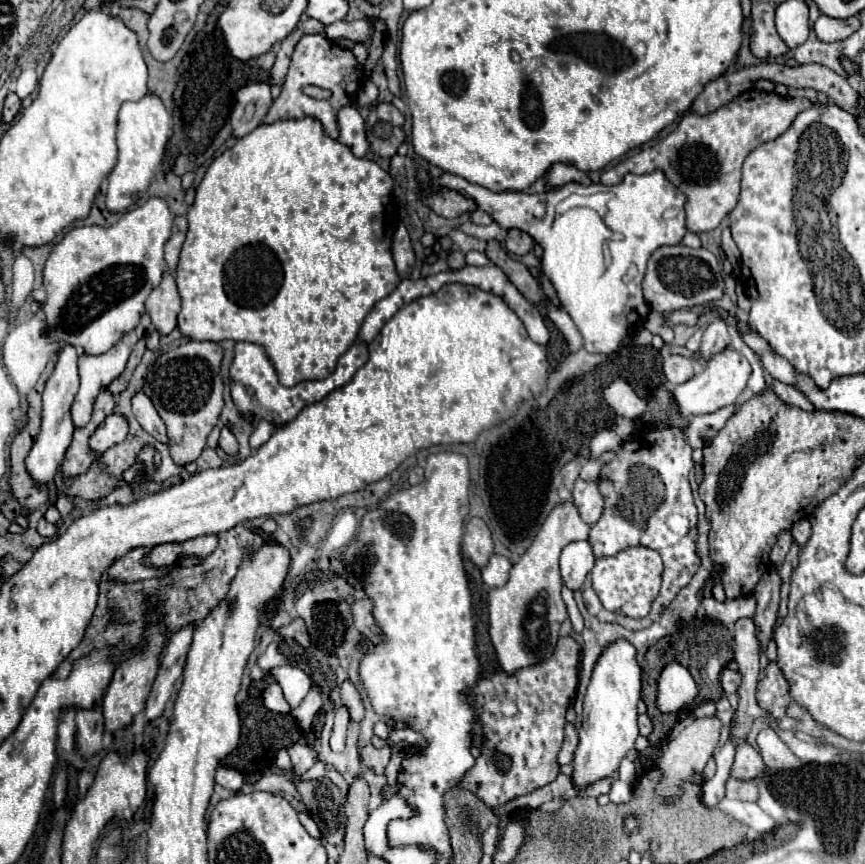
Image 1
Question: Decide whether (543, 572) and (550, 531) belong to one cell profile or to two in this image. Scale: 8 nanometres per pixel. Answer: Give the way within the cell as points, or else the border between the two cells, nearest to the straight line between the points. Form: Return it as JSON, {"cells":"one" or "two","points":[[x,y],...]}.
{"cells":"one","points":[[550,553]]}

